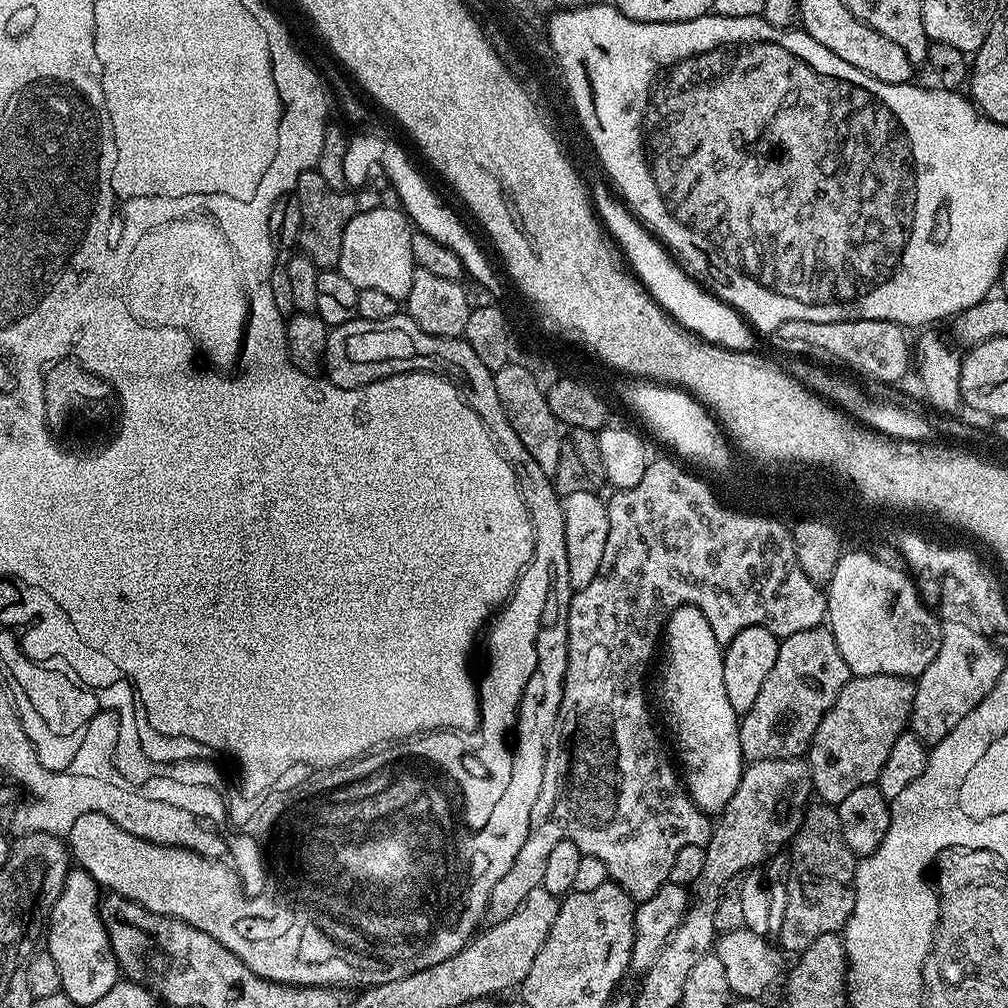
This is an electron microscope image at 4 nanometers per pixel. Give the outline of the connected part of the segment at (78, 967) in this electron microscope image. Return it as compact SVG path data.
M76 866L68 873L62 894L48 918L46 950L50 958L54 958L54 966L58 966L60 991L77 1006L98 1002L98 998L118 982L121 970L116 964L108 931L104 929L102 889L85 868Z

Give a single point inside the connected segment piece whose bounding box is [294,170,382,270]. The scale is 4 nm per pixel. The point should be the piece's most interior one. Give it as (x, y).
(326, 211)

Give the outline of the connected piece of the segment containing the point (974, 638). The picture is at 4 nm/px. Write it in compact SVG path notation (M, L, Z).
M958 620L945 621L941 625L938 654L915 683L914 706L909 720L910 730L925 745L938 743L954 730L993 689L1006 666L1003 654L981 632Z

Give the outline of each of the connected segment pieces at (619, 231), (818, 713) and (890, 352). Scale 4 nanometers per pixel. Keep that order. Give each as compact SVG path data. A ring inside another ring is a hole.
M614 212L614 218L618 218L618 224L614 226L620 226L620 228L612 228L608 235L612 237L616 247L623 252L625 260L628 261L628 267L636 273L640 283L648 289L648 292L660 303L661 308L677 324L681 324L683 328L687 328L689 332L693 332L695 336L701 336L711 344L721 344L723 348L744 350L751 345L748 343L751 342L752 336L754 337L754 332L744 317L735 308L725 304L719 296L701 287L677 263L673 253L645 225L641 224L639 219L634 222L622 222L620 220L622 216L616 212Z
M821 626L810 630L798 630L798 634L783 637L780 640L774 670L770 670L769 677L762 684L757 701L754 702L754 706L750 706L748 712L739 717L740 745L745 761L803 757L807 753L808 744L814 738L814 730L818 730L818 722L822 722L830 706L834 706L842 686L846 686L849 678L848 667L838 650L838 642L831 628Z
M787 320L778 326L774 339L788 352L801 352L801 357L816 362L833 360L860 376L869 376L872 380L881 380L892 384L900 380L910 368L909 333L894 322L885 320L843 320L842 322L802 322Z

